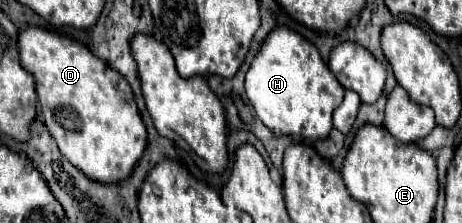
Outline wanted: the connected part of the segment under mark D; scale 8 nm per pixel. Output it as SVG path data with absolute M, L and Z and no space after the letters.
M26 27L24 31L20 31L18 51L22 67L36 79L36 95L44 117L44 125L58 143L60 153L68 161L72 161L74 167L84 171L90 179L96 179L100 183L124 181L132 173L132 167L138 163L146 147L146 127L138 113L130 83L106 61L98 59L80 41L56 35L52 31L44 31L40 27Z

